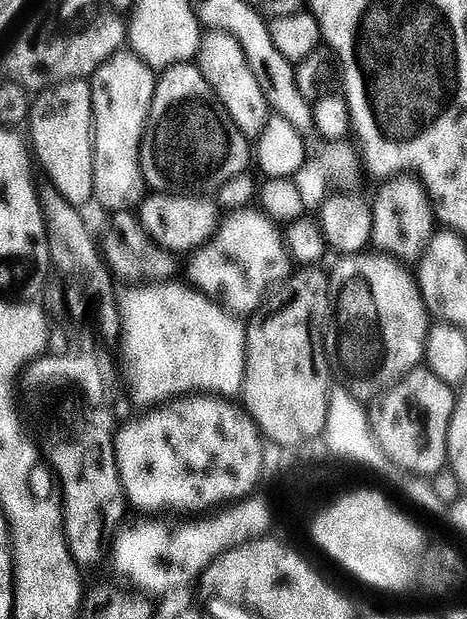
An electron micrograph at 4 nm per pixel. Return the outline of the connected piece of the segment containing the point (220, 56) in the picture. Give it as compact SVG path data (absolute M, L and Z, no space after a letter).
M208 32L203 39L203 46L199 48L197 58L199 70L205 75L209 87L217 95L217 99L229 111L233 123L249 139L258 139L262 136L267 126L268 117L272 116L272 110L267 105L265 92L257 83L257 78L250 70L246 61L245 51L241 44L231 34L221 32Z

